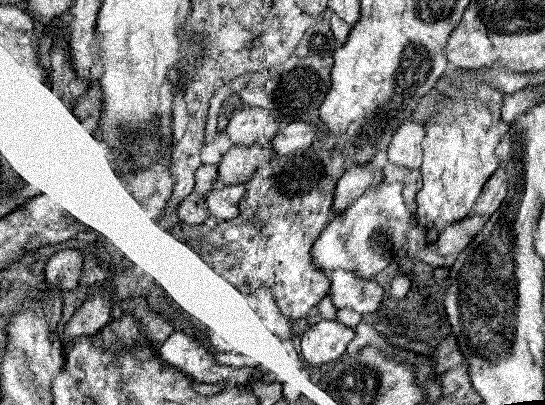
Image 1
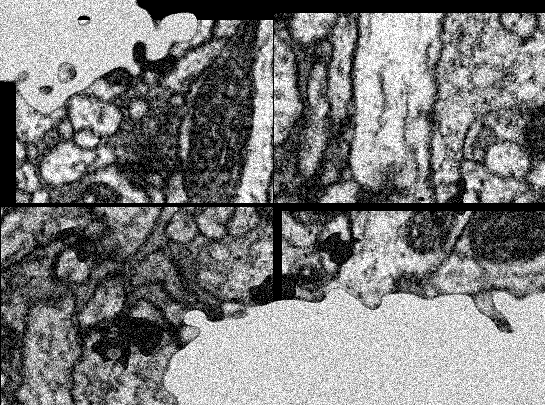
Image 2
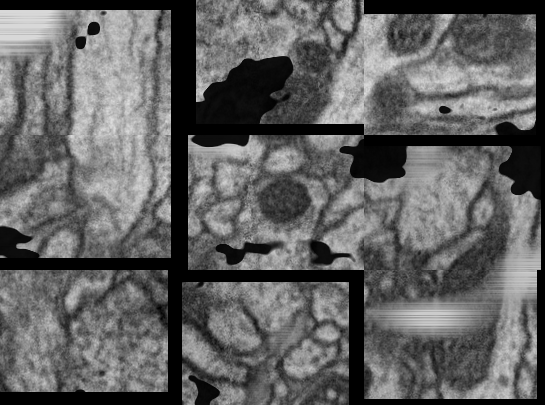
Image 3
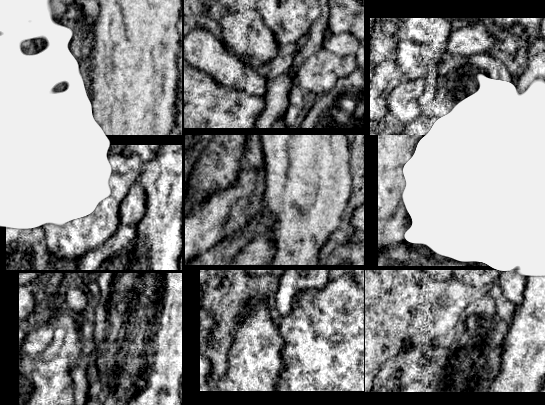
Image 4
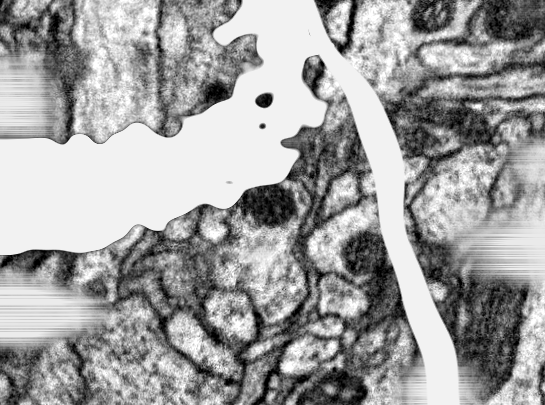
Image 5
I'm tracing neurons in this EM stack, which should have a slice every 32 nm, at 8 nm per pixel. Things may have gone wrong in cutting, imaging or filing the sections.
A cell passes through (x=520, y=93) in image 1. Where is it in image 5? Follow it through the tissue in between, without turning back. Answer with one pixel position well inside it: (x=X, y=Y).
(x=517, y=131)

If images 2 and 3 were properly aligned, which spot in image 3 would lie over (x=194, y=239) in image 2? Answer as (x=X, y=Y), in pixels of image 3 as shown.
(x=199, y=235)

